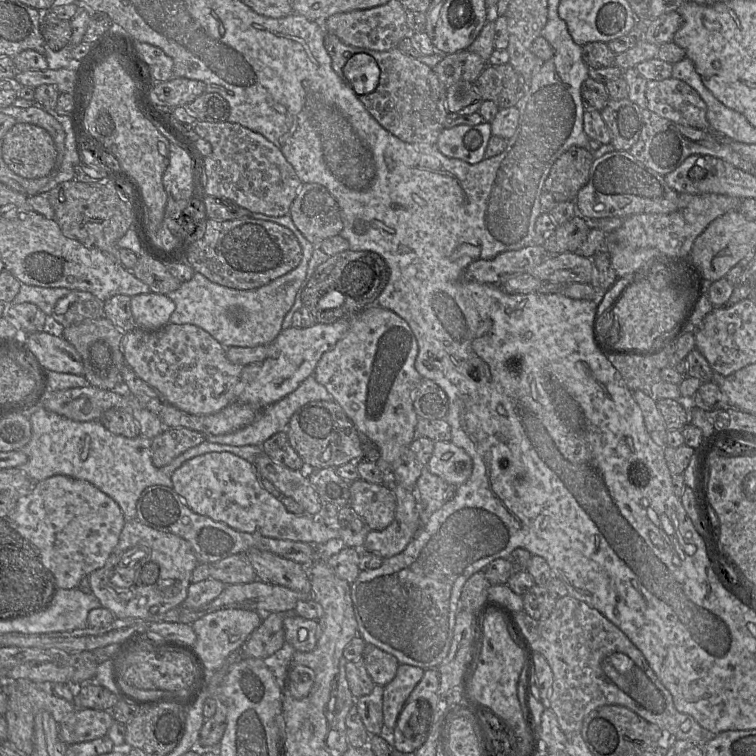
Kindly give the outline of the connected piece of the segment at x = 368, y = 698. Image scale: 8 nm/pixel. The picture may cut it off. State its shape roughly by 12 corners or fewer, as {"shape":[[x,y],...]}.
{"shape":[[383,687],[357,698],[355,708],[371,735],[386,735]]}

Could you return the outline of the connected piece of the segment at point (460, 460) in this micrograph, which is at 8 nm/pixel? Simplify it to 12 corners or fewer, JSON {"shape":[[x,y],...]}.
{"shape":[[451,441],[434,442],[426,468],[458,487],[470,478],[473,461]]}

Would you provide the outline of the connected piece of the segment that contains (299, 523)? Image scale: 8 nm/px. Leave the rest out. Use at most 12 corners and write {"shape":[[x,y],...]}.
{"shape":[[209,452],[177,468],[193,512],[236,530],[335,545],[340,528],[289,512],[254,464]]}

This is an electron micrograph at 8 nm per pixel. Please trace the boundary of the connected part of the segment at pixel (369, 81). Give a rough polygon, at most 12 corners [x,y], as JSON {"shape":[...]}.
{"shape":[[353,55],[344,66],[348,86],[360,96],[380,78],[376,60]]}

